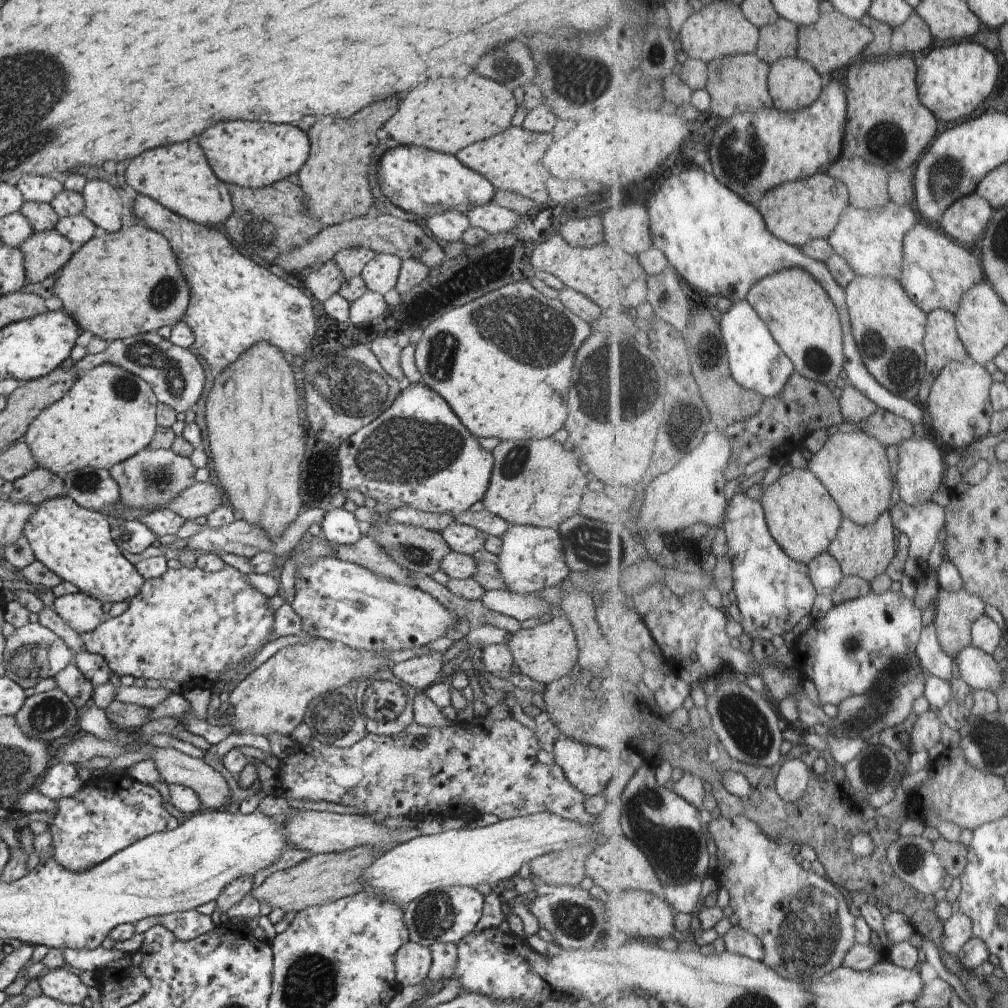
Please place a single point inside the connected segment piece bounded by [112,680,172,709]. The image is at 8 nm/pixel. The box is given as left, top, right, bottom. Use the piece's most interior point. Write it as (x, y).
(144, 696)

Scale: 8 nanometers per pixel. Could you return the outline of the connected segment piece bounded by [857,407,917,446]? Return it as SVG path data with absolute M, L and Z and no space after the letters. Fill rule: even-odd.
M880 407L872 418L858 422L857 426L882 440L886 446L901 445L904 441L914 439L916 424L913 420L904 418L894 411Z

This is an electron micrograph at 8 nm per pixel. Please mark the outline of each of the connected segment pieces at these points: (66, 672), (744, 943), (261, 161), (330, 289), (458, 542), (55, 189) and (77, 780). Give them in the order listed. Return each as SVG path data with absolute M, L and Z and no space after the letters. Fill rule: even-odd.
M70 663L62 672L56 674L54 680L57 688L64 691L64 694L68 694L72 704L79 710L90 703L94 684L76 668L76 665Z
M741 924L732 926L724 938L727 950L734 953L761 961L764 961L768 956L768 945L765 940L760 935L750 932Z
M220 122L208 126L198 144L204 150L210 168L227 185L264 188L296 174L304 164L310 142L300 128L290 124L262 124L262 122Z
M328 260L306 277L304 286L312 292L316 300L326 302L330 296L339 292L344 281L338 265L333 260Z
M453 521L441 534L442 538L446 540L446 544L450 547L450 550L468 555L484 550L484 544L488 540L486 532L480 532L474 526Z
M27 174L15 182L23 200L35 203L51 203L64 190L62 178Z
M55 762L35 788L40 794L54 800L72 797L86 784L82 782L77 769L70 763Z

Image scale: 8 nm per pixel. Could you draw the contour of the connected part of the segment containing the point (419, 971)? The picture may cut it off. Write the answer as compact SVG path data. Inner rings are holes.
M409 940L404 946L398 948L394 962L400 987L414 986L426 980L432 957L429 947Z

